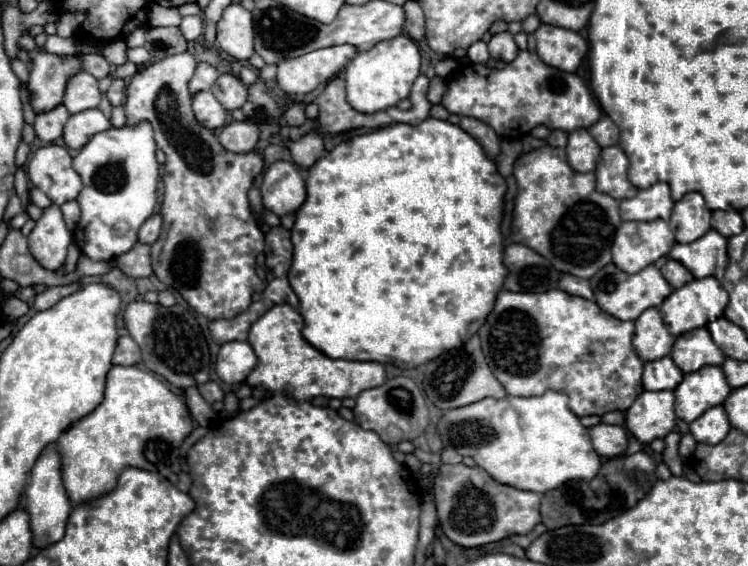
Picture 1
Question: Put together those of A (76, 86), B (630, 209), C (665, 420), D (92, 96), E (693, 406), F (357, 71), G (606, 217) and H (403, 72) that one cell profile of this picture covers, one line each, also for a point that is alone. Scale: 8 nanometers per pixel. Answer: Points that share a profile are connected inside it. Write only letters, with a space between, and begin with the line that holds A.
A D
B
C
E
F H
G

